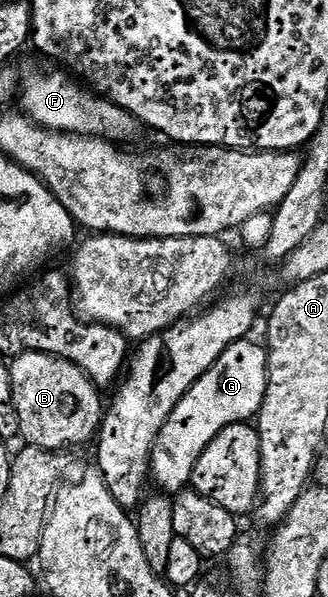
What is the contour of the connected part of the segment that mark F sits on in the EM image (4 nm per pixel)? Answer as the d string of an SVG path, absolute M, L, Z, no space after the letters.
M69 74L66 75L34 75L27 83L25 80L20 91L20 104L22 103L23 107L21 110L33 123L46 128L47 131L97 137L107 141L130 139L140 130L138 120L129 115L123 107L117 107L105 97L99 97L93 90L87 89Z

